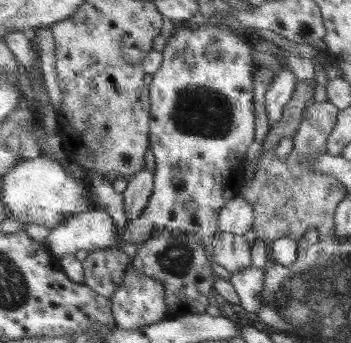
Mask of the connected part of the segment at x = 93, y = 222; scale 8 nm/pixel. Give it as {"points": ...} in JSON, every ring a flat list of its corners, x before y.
{"points":[[104,207,76,213,58,227,50,230,45,245,55,257,77,250,106,249,117,242,118,234,111,215]]}

